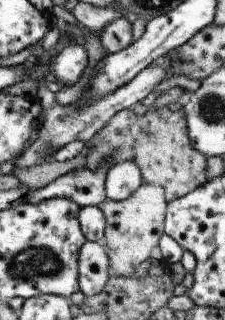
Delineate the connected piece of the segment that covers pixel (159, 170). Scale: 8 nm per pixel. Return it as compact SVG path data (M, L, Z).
M183 103L171 104L160 110L154 105L148 108L140 117L133 109L116 113L99 133L85 142L85 148L90 149L86 166L95 171L99 164L109 162L110 155L111 165L134 161L141 170L144 183L161 186L170 202L191 193L208 180L207 157L197 151L189 139Z

